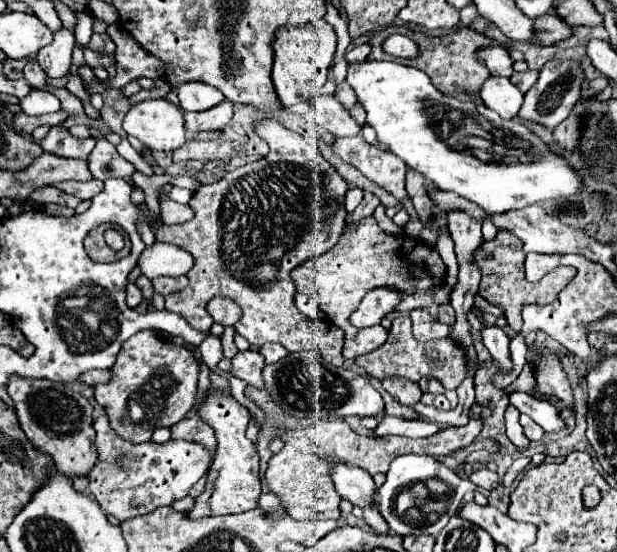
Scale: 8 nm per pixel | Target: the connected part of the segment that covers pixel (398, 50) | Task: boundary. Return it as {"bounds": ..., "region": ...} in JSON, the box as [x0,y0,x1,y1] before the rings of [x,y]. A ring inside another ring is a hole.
{"bounds":[383,35,417,59],"region":[[[391,35],[385,45],[383,45],[383,51],[389,53],[389,55],[395,55],[395,57],[405,57],[405,59],[411,59],[417,55],[417,45],[403,37],[403,35]]]}

